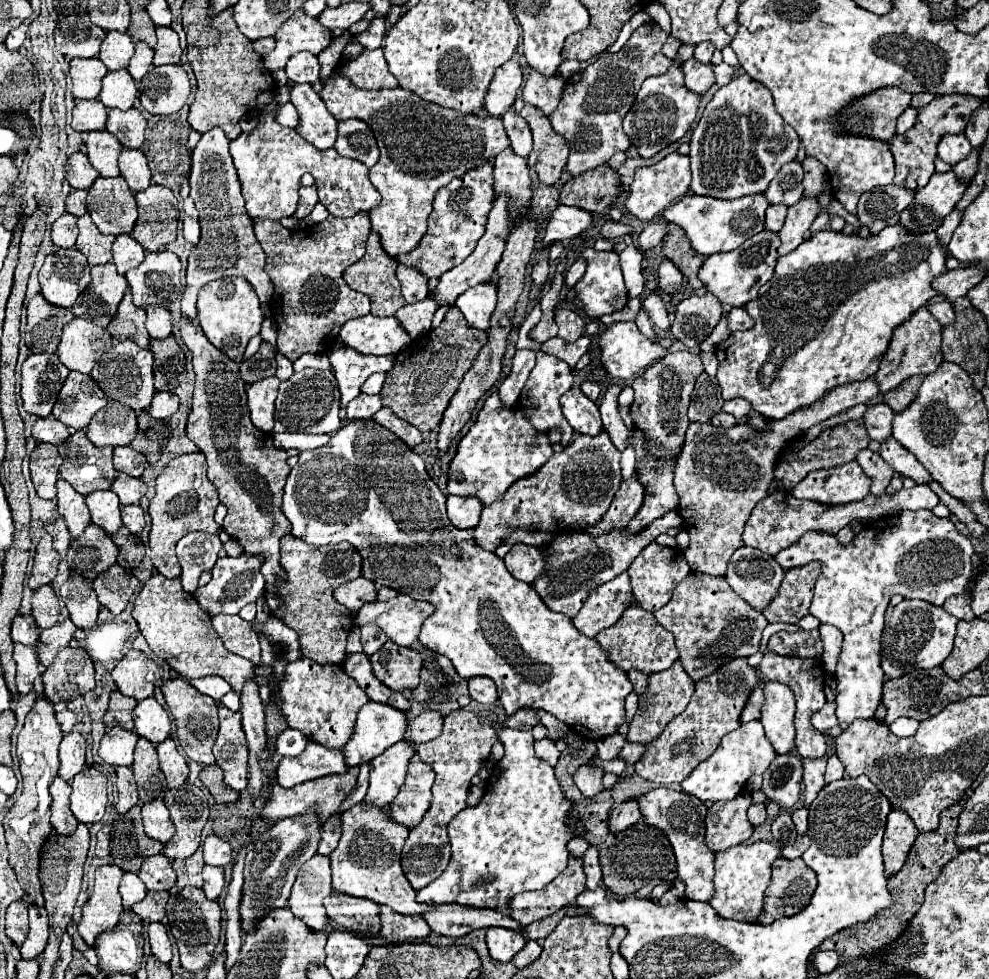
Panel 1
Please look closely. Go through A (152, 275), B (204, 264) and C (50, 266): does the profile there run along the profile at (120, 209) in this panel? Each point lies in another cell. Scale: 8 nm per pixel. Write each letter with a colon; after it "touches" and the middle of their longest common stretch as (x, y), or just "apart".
A: apart
B: apart
C: apart

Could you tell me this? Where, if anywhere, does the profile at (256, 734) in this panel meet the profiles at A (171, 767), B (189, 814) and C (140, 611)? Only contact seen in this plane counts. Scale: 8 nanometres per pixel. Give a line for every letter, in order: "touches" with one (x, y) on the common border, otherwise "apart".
A: apart
B: apart
C: touches (244, 682)

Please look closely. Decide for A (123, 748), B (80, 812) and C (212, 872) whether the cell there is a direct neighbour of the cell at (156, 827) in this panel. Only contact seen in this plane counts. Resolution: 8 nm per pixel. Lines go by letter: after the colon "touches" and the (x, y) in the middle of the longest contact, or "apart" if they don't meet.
A: apart
B: apart
C: apart

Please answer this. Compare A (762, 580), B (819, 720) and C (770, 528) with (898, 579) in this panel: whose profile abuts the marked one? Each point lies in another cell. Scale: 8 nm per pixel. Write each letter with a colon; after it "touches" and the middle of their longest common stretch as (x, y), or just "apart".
A: touches (779, 564)
B: touches (835, 713)
C: touches (802, 534)

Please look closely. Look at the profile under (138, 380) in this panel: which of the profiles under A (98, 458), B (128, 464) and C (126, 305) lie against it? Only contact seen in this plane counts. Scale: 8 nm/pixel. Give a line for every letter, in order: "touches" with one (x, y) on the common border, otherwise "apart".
A: apart
B: apart
C: touches (132, 341)

